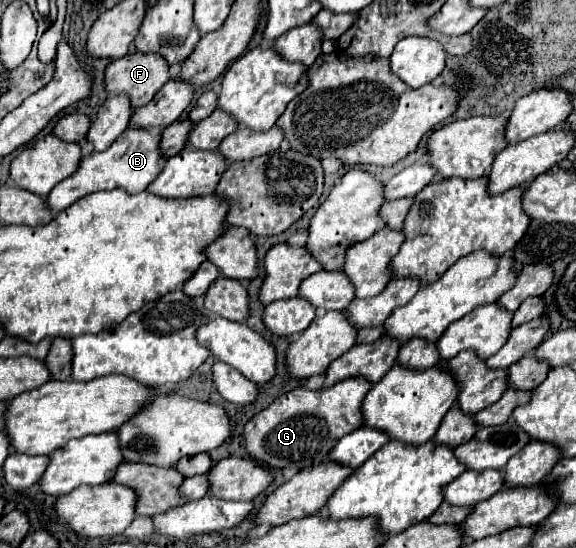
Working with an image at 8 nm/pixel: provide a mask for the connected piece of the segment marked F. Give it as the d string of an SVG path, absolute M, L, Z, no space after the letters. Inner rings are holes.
M127 53L109 63L105 89L109 95L125 93L133 107L143 107L169 79L169 63L163 57L155 53Z

